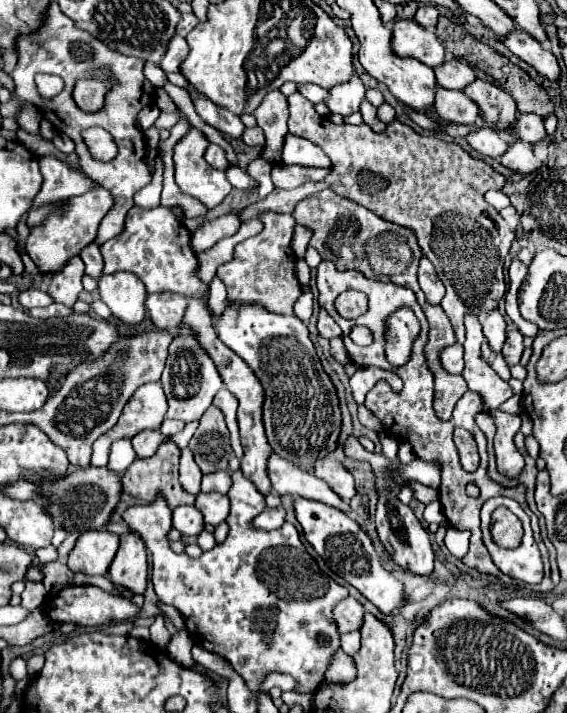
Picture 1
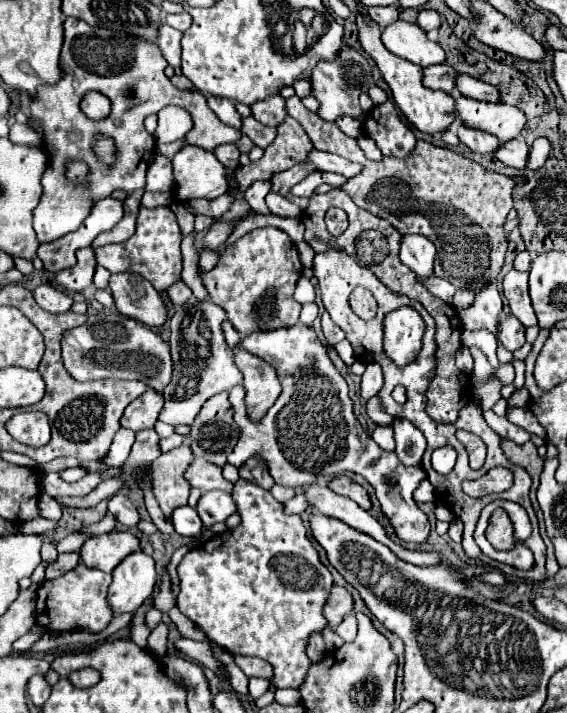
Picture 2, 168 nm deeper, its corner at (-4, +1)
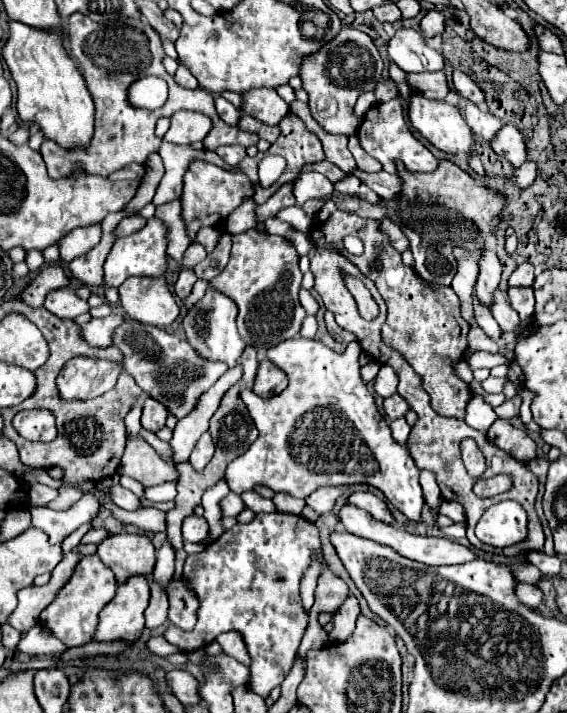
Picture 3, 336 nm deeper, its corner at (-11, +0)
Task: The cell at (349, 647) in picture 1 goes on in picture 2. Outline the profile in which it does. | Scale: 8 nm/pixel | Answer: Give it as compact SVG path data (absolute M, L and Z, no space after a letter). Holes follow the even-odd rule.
M346 615L342 619L342 623L336 627L336 633L344 639L344 641L352 641L356 637L356 617L354 615Z

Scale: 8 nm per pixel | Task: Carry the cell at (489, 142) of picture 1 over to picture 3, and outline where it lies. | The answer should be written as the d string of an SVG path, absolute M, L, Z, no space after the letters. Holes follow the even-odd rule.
M469 104L469 106L465 108L465 114L463 114L463 116L465 116L465 122L467 122L467 126L471 128L473 136L483 138L485 142L491 142L493 136L503 128L501 118L493 116L491 112L481 110L481 108L475 106L475 104Z

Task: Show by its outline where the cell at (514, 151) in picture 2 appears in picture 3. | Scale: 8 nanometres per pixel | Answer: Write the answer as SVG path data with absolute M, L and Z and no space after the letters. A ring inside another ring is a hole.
M503 126L497 132L497 136L491 140L491 148L495 150L495 154L511 162L515 168L519 168L527 160L527 148L525 148L523 134L515 126Z

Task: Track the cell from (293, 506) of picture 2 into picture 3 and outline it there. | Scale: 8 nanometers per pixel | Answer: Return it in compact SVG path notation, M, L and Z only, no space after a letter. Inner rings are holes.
M331 486L331 488L319 488L315 490L311 496L307 496L307 506L311 510L315 510L317 514L325 514L325 512L331 512L335 500L341 496L343 488L341 486Z

